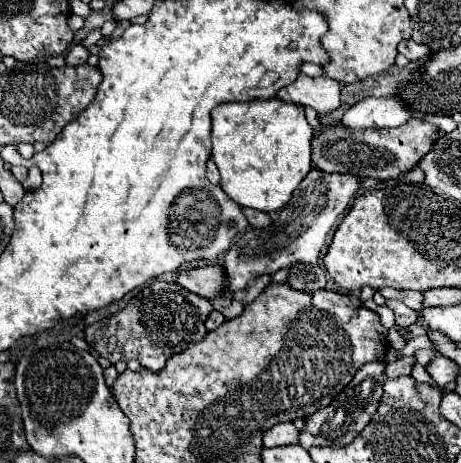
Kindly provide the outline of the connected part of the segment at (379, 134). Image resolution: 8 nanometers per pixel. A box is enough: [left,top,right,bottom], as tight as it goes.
[313,118,443,180]

